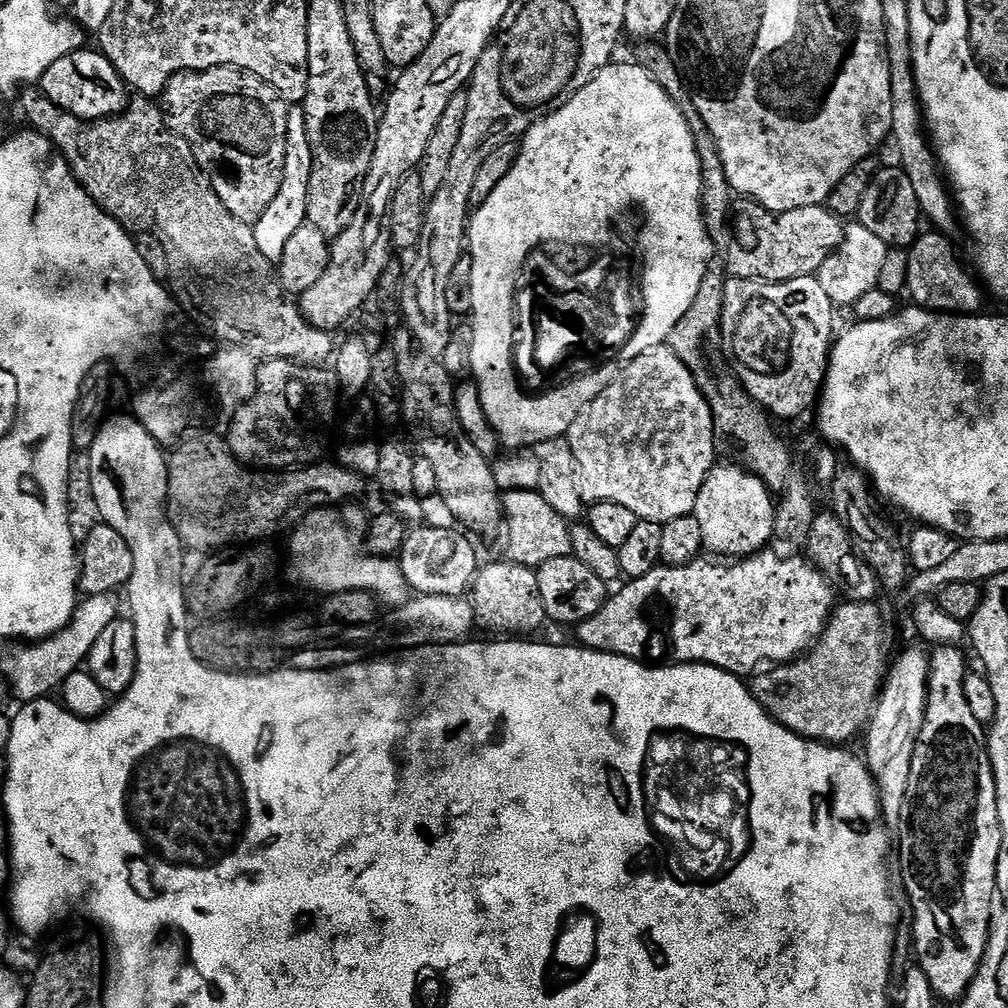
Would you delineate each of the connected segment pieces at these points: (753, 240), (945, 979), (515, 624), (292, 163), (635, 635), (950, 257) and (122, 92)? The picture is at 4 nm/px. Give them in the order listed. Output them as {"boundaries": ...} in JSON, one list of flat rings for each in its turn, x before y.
{"boundaries":[[[755,202,745,203,745,208,735,213,734,235,730,241,732,249,728,252,726,268,738,280,768,280,772,284,781,284,794,278,815,276,822,262,838,250,844,241,845,221,835,216,827,206,806,206,802,210,771,212]],[[940,646,931,653,932,669,928,671,928,701,926,702,926,714,924,725,916,739,914,750,914,762,910,766,910,790,906,794,904,809,898,821,900,827,900,876,904,879,904,888,912,899,912,912,916,915,916,921,912,924,912,940,916,943,915,963,930,978,932,993,941,1001,953,1000,959,1002,968,993,972,980,978,974,980,963,986,950,988,941,988,923,992,917,992,903,996,893,996,871,998,870,998,854,1002,850,1002,826,998,818,998,794,994,782,994,770,990,766,990,754,988,753,988,738,985,725,974,718,970,705,966,702,966,693,963,690,963,682,970,673,970,667,961,649,956,646]],[[507,558,496,560,479,569,472,580,470,589,472,609,476,615,476,623,482,629,489,628,496,634,511,634,516,638,524,638,528,632,536,632,546,624,548,615,546,606,542,606,542,594,538,590,536,569,527,568]],[[292,106,288,109,288,129,286,130,286,166,278,198,266,206,262,218,254,226,254,238,258,238,258,250,274,266,279,265,282,250,286,242,298,231,308,219,308,195,310,194,310,174,312,173,312,151,307,134,306,118,303,107]],[[765,550,731,562,704,559,691,560,686,566,661,566,650,570,646,578,628,580,617,596,616,593,609,595,594,618,586,618,586,622,575,625,574,632,580,639,577,641,596,652,618,654,631,660,712,664,723,672,744,678,747,672,755,673,769,662,791,662,797,656,803,656,820,639,838,604,834,585,803,555,787,556]],[[939,230,931,231,917,236,911,248,907,249,910,271,906,273,906,292,909,297,912,295,911,303,930,312,947,312,950,316,977,315,983,309,980,307,986,297,985,289,971,271,968,273,966,269,960,268,956,261,956,248,948,241,949,237]],[[85,46,76,52,58,58,58,62,54,62,54,66,50,66,50,70,46,70,46,74,42,74,38,86,46,94,46,98,50,98,50,102,54,102,56,108,66,110,83,120,102,120,110,116,117,116,119,112,124,111,130,99,130,89,118,74,118,70,106,59,104,53,99,50,91,52,90,48]]]}

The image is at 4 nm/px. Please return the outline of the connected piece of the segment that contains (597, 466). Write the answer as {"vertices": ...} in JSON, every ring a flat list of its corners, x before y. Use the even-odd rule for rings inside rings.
{"vertices":[[667,343,645,350,634,362,624,364,618,379,581,410,566,439,580,467,580,493,585,502,589,505,618,502,618,506,634,510,637,520,653,520,659,524,695,513,698,490,702,490,706,478,718,464,710,406,702,398,682,358]]}

